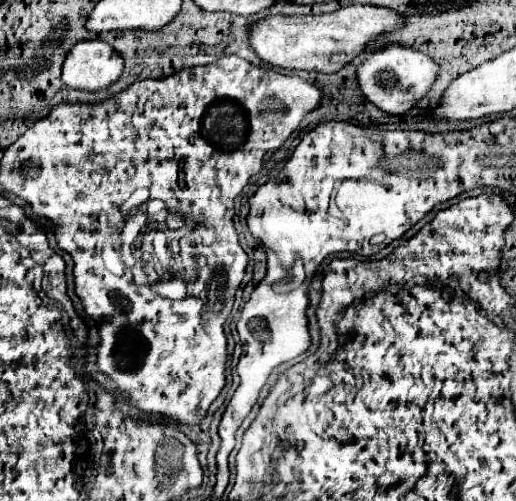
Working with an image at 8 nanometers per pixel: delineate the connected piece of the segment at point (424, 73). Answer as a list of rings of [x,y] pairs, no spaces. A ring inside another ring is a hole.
[[[390,43],[384,51],[370,55],[358,67],[358,83],[362,87],[362,93],[370,103],[374,103],[378,109],[390,115],[408,113],[420,99],[428,95],[438,75],[440,75],[440,65],[434,63],[434,59],[430,59],[424,53],[412,51],[408,47],[400,47],[396,43]]]

